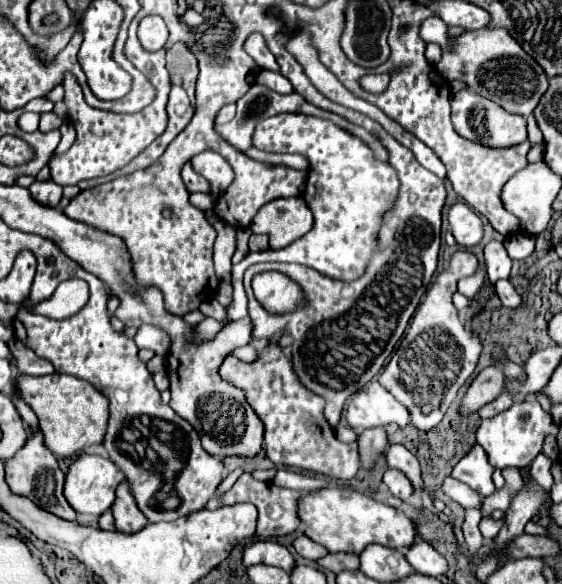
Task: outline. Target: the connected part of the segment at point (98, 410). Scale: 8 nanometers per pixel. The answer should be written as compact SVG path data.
M20 375L16 379L16 387L22 393L22 399L34 409L40 421L40 429L44 433L44 445L58 457L66 459L82 453L92 445L100 445L104 441L106 425L108 425L108 399L106 395L90 385L88 381L76 379L72 375L44 375L30 377Z

